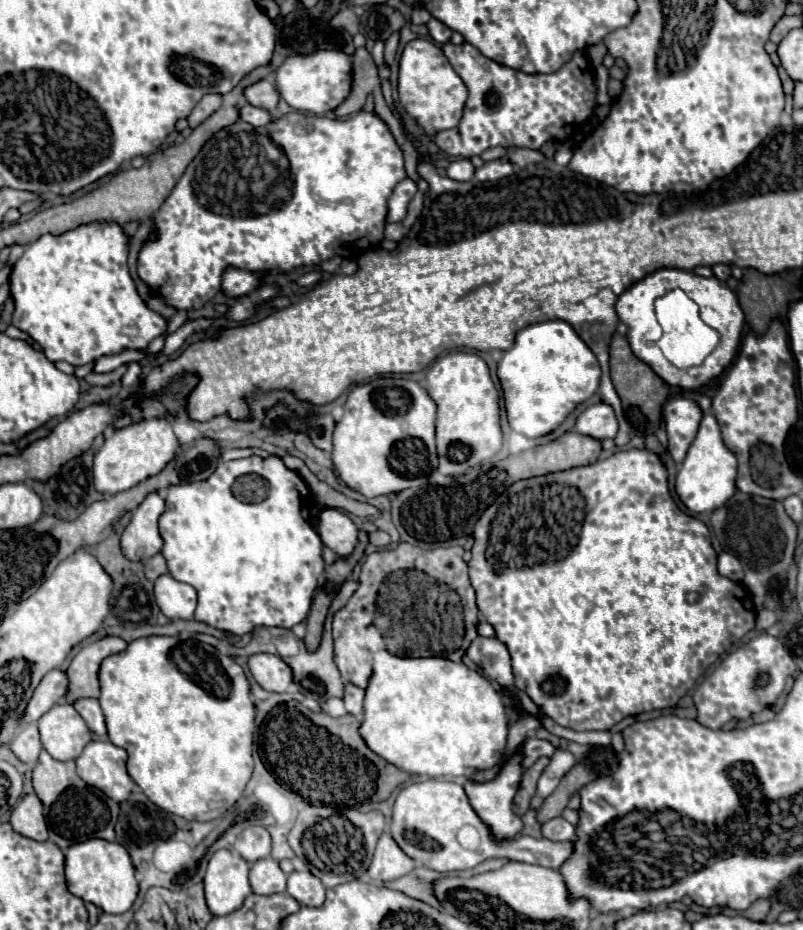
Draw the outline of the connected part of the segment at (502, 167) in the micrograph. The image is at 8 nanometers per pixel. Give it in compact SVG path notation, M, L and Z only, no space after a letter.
M504 158L504 160L492 160L492 162L486 162L482 168L476 168L476 180L480 182L492 182L492 180L500 180L500 178L506 178L510 176L514 170L514 166Z

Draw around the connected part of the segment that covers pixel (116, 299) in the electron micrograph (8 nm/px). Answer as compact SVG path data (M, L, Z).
M112 220L80 224L58 236L40 236L26 246L26 252L14 264L10 274L10 292L16 306L12 324L28 332L40 344L48 360L64 360L72 366L84 366L100 356L118 354L120 350L146 350L154 338L166 334L168 322L164 316L150 310L140 298L128 272L128 248L130 236Z

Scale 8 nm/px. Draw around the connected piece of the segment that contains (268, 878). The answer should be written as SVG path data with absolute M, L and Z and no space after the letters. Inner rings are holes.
M262 858L250 868L250 886L254 894L278 894L286 892L286 874L272 858Z

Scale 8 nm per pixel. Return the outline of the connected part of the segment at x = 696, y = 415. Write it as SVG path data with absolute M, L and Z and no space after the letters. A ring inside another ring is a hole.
M672 398L664 406L664 422L668 432L668 450L674 462L682 462L702 418L702 408L690 398Z

